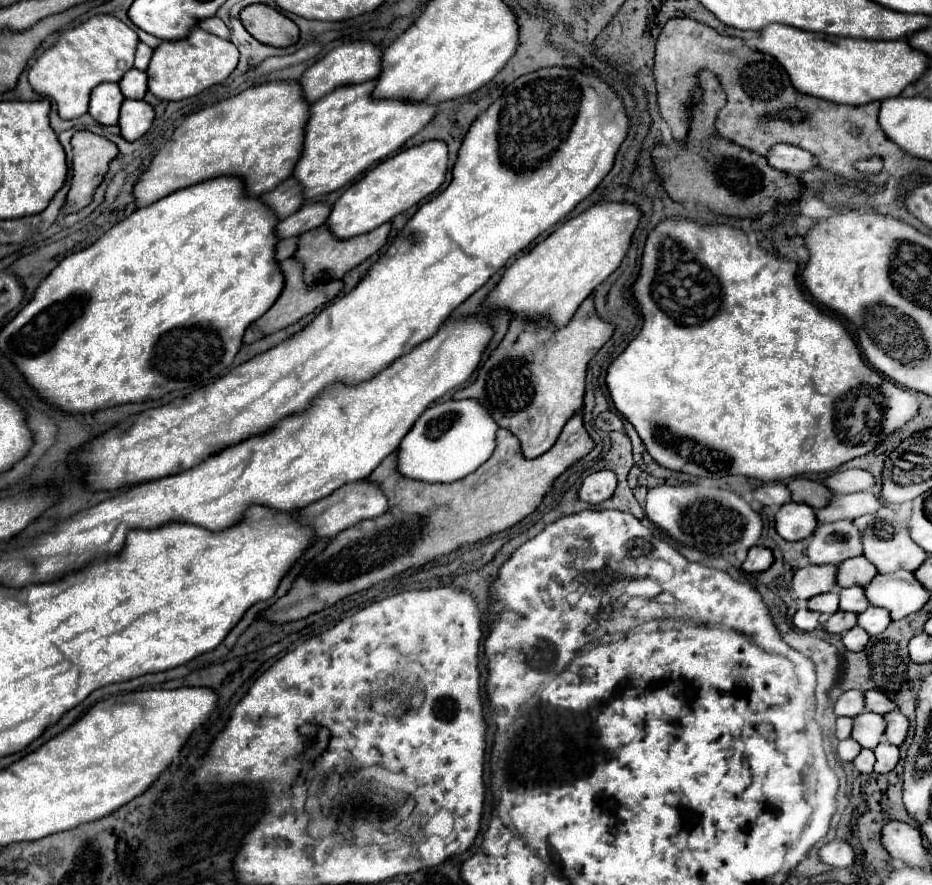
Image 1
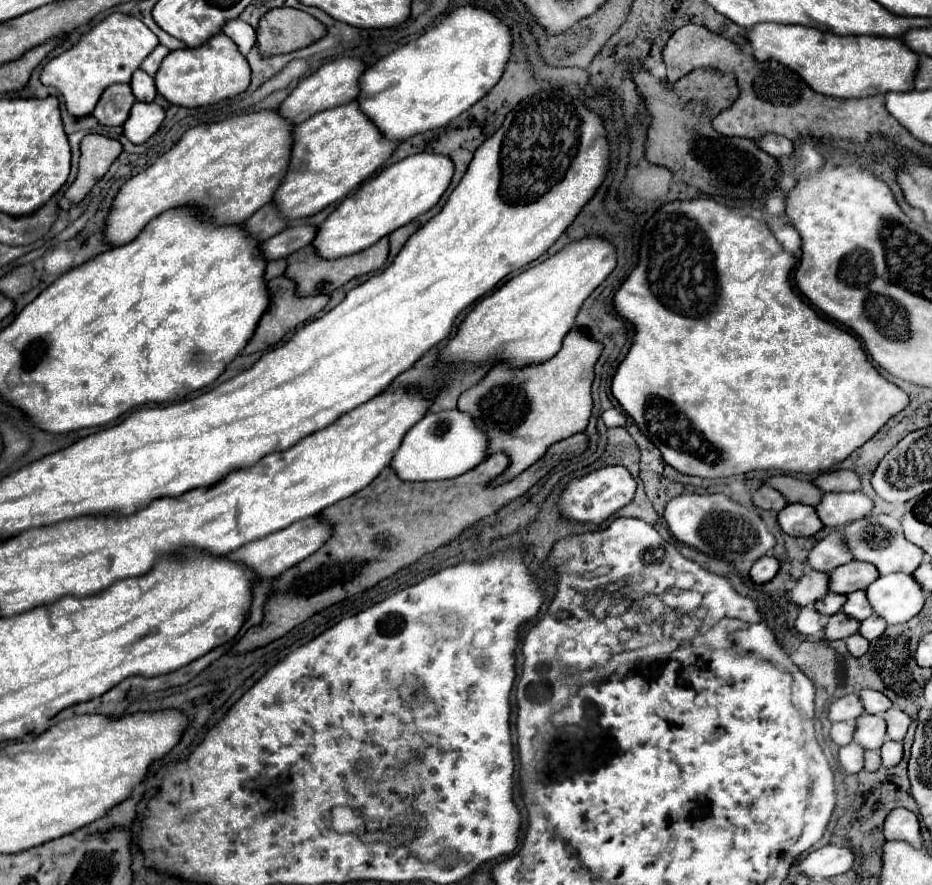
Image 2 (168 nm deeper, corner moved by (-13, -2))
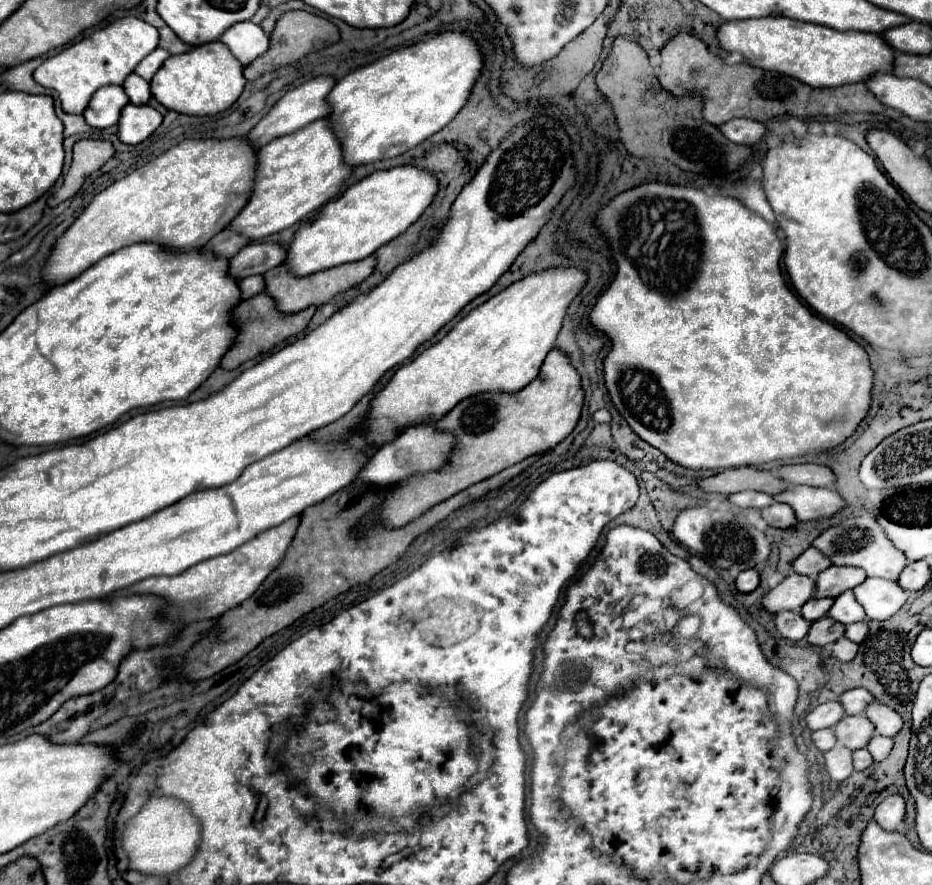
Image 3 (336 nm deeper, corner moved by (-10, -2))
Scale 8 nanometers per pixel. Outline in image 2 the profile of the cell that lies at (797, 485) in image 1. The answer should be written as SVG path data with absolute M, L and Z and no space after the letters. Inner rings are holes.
M771 475L763 483L777 489L787 499L787 503L803 503L815 507L821 501L821 491L813 483L799 481L791 475Z

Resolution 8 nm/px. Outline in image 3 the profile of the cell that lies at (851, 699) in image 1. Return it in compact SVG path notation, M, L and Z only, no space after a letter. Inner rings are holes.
M828 701L828 703L822 703L818 705L808 717L806 717L806 723L812 731L816 729L824 729L824 727L834 727L836 723L840 723L840 719L846 715L844 707L840 701Z

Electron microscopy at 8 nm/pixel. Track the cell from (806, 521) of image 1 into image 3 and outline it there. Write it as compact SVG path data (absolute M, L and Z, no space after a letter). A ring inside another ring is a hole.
M772 503L772 507L762 509L762 517L770 527L778 529L790 529L798 523L796 515L792 513L792 507L788 507L786 503Z

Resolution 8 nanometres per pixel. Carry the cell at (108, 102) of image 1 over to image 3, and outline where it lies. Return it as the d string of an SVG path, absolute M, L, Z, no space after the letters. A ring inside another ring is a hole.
M106 85L100 87L94 95L90 105L84 111L84 119L90 127L106 129L118 123L122 107L128 103L128 95L120 85Z

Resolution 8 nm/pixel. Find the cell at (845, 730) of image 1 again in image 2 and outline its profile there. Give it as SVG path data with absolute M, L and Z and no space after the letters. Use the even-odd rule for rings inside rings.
M853 721L851 723L833 723L829 737L831 737L833 743L837 743L841 747L841 745L847 745L847 743L853 741L853 733L855 733Z

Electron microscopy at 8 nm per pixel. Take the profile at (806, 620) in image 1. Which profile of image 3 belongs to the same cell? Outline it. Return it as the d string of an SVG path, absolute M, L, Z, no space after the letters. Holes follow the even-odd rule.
M780 611L771 614L775 615L776 629L782 633L782 637L790 641L800 641L808 635L812 623L806 621L798 611Z

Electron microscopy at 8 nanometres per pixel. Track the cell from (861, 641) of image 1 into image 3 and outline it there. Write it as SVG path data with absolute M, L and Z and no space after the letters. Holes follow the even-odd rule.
M840 637L834 645L832 645L832 655L838 659L838 661L852 661L858 653L858 643L850 643L848 639Z

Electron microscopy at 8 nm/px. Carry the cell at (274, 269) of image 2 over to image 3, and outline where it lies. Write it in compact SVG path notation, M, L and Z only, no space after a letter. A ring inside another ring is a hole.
M252 275L248 279L242 279L240 281L240 291L242 291L242 299L258 295L260 291L264 291L264 277L262 275Z

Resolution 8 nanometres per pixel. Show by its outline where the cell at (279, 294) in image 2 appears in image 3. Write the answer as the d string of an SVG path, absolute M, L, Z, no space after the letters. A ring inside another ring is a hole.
M260 293L260 295L254 295L252 299L246 299L242 301L236 311L234 311L234 323L236 323L236 329L238 329L238 339L236 343L228 349L228 353L222 357L222 367L224 369L234 369L238 367L240 363L248 361L248 359L254 359L256 355L260 353L266 353L270 349L274 349L278 343L282 343L284 339L304 331L308 327L308 321L312 319L316 307L308 307L308 309L302 309L298 313L280 313L276 309L276 301L268 295L268 293Z

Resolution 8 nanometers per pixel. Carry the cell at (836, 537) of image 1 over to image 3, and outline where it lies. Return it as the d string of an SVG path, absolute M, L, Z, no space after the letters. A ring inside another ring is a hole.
M808 547L808 549L792 563L792 567L794 567L796 573L808 575L808 577L812 577L812 579L816 579L818 573L822 573L822 571L828 569L830 565L832 565L832 561L830 561L822 551L818 551L816 547Z

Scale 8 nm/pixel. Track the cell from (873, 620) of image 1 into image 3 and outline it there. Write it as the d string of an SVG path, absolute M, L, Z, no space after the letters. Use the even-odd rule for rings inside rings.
M858 621L858 623L848 625L844 635L846 635L850 641L854 641L854 643L862 643L864 637L868 635L868 621Z

